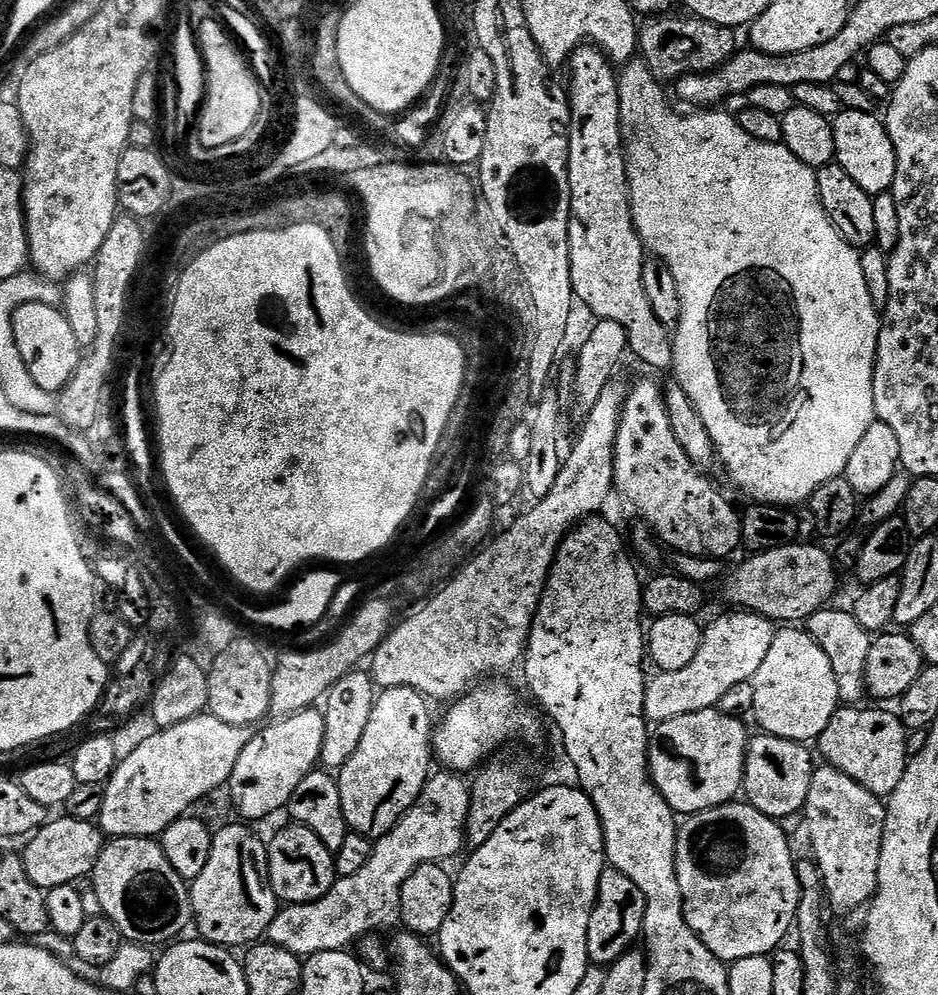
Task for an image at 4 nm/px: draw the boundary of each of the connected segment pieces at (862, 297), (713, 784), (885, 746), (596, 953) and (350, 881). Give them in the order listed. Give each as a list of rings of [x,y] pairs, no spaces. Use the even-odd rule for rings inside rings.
[[[633,58],[629,60],[627,64],[619,69],[618,79],[620,82],[618,86],[620,123],[630,129],[630,135],[626,140],[626,159],[628,162],[628,196],[632,200],[632,221],[645,249],[651,255],[658,256],[664,260],[666,266],[670,266],[670,270],[674,274],[674,282],[678,282],[678,290],[682,298],[682,314],[680,315],[679,324],[674,329],[674,339],[672,341],[672,368],[674,373],[676,372],[676,376],[674,376],[675,383],[680,384],[686,394],[690,394],[690,402],[694,402],[694,410],[698,410],[698,418],[702,418],[702,422],[706,426],[706,434],[710,434],[710,438],[714,442],[719,463],[722,468],[724,464],[729,478],[746,495],[753,496],[752,500],[759,502],[761,505],[803,505],[812,497],[814,490],[818,490],[818,486],[822,486],[822,482],[830,482],[830,478],[843,476],[846,470],[846,462],[850,462],[850,454],[854,454],[854,450],[858,447],[858,442],[862,442],[862,437],[866,435],[866,430],[870,430],[870,426],[877,423],[876,407],[874,406],[874,366],[876,365],[876,347],[880,337],[882,316],[870,298],[870,290],[866,286],[866,274],[862,274],[860,252],[853,248],[851,244],[848,244],[846,238],[842,238],[842,234],[838,234],[834,222],[830,222],[830,218],[826,214],[818,194],[816,169],[806,166],[806,162],[798,162],[798,158],[794,158],[794,154],[790,154],[790,150],[783,142],[771,144],[770,142],[758,142],[758,138],[750,138],[750,134],[746,134],[746,130],[742,130],[739,119],[733,113],[731,116],[728,112],[716,112],[720,110],[692,110],[689,111],[692,112],[689,116],[679,116],[678,113],[672,112],[671,102],[664,97],[664,92],[660,89],[663,88],[661,81],[656,79],[656,75],[648,69],[643,59]]]
[[[714,707],[670,718],[651,729],[648,741],[648,772],[673,812],[689,817],[696,812],[735,801],[741,795],[744,787],[744,759],[750,739],[750,732],[744,729],[744,723],[743,719],[722,714],[719,707]]]
[[[841,706],[836,709],[834,718],[830,718],[830,726],[820,735],[818,747],[827,763],[854,778],[866,790],[876,796],[887,798],[898,790],[898,782],[902,782],[902,774],[906,774],[906,766],[910,759],[908,739],[910,733],[900,721],[895,711],[887,712],[887,707]]]
[[[608,866],[600,876],[596,904],[590,914],[588,927],[588,958],[593,965],[607,966],[612,964],[632,944],[641,939],[644,930],[644,915],[646,914],[646,898],[622,870]]]
[[[438,772],[429,775],[422,794],[418,794],[408,813],[373,843],[366,866],[358,874],[339,877],[321,900],[281,907],[268,927],[267,943],[282,946],[301,958],[351,949],[399,913],[402,886],[418,866],[448,862],[466,848],[472,789],[459,772]]]

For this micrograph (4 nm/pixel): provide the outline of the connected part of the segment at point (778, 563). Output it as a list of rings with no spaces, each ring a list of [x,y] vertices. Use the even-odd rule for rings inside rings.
[[[795,542],[748,558],[723,581],[724,596],[733,600],[737,609],[757,612],[773,622],[804,622],[825,607],[836,592],[838,569],[829,549]]]

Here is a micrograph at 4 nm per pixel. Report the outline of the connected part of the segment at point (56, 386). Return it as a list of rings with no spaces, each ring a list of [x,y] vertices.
[[[24,302],[12,314],[14,322],[14,342],[18,342],[18,351],[26,362],[26,370],[30,370],[30,378],[42,386],[42,390],[50,390],[59,394],[74,378],[74,370],[78,370],[82,349],[74,338],[70,322],[59,307],[52,302]]]

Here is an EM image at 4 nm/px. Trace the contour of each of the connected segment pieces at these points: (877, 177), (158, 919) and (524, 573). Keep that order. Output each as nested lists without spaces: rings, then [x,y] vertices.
[[[845,108],[832,120],[832,129],[836,151],[835,163],[840,164],[842,170],[846,170],[846,174],[850,174],[850,178],[854,178],[854,182],[858,182],[858,186],[862,186],[862,190],[866,190],[872,197],[881,196],[883,192],[889,191],[896,173],[896,155],[894,154],[894,142],[890,142],[890,134],[885,121],[881,117],[879,120],[872,112],[859,112]]]
[[[122,836],[105,843],[96,869],[92,871],[90,883],[96,891],[96,900],[100,903],[99,911],[112,919],[125,941],[145,946],[167,946],[177,938],[183,937],[187,933],[184,931],[193,923],[189,885],[178,874],[178,870],[174,870],[174,866],[166,862],[166,854],[155,839]]]
[[[620,378],[612,379],[606,390],[602,390],[602,398],[594,402],[594,410],[590,410],[590,414],[583,417],[581,424],[584,425],[581,426],[568,456],[566,452],[563,457],[558,479],[555,480],[550,494],[535,501],[531,505],[533,508],[525,516],[518,517],[500,537],[496,536],[487,547],[477,551],[440,588],[445,587],[433,600],[425,602],[424,608],[410,613],[401,624],[399,621],[393,627],[388,637],[370,657],[370,675],[377,689],[406,686],[418,690],[432,702],[455,702],[481,682],[499,677],[504,674],[500,672],[508,672],[515,664],[517,667],[521,663],[524,650],[528,646],[528,635],[540,605],[540,595],[544,592],[544,584],[548,580],[548,571],[552,568],[552,559],[556,557],[556,551],[560,549],[565,536],[581,520],[595,517],[599,513],[596,511],[607,502],[608,495],[613,495],[616,435],[629,391],[629,385],[624,385]]]

